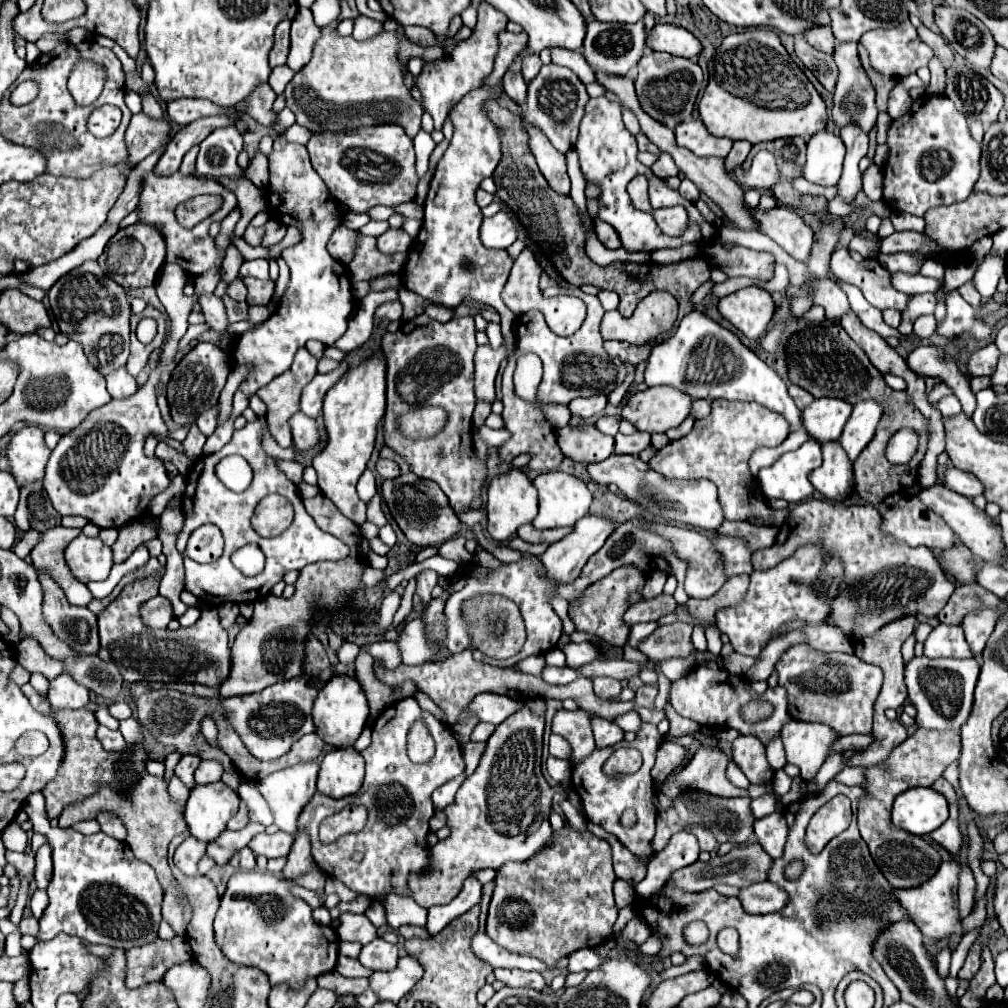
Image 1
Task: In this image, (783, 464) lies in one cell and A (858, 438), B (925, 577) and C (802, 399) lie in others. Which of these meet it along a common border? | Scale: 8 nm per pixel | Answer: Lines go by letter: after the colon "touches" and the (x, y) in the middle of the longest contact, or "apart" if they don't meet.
A: apart
B: touches (802, 501)
C: apart

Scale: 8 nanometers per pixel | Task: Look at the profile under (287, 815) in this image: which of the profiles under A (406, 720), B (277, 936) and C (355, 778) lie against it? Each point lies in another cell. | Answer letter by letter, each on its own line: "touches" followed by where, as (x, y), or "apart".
A: touches (302, 809)
B: apart
C: touches (316, 777)

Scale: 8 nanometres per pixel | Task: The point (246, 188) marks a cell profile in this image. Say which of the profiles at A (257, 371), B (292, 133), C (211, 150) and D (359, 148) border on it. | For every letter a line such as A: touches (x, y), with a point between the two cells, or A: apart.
A: touches (266, 200)
B: apart
C: touches (228, 176)
D: apart

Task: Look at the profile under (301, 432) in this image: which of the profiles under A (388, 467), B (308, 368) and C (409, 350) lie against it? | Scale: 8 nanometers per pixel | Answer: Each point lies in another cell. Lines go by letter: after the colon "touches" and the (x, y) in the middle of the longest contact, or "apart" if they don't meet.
A: apart
B: touches (289, 427)
C: apart

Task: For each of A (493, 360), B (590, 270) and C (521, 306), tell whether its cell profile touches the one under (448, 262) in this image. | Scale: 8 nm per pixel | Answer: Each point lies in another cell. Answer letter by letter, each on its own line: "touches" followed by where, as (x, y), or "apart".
A: touches (507, 349)
B: touches (497, 131)
C: touches (503, 288)

